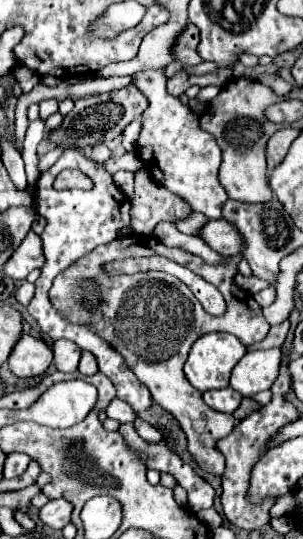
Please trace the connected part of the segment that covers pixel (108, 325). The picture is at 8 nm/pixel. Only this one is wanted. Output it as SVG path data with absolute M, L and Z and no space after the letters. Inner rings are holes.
M131 235L131 237L119 237L113 243L105 243L93 249L89 255L81 257L73 267L57 275L49 291L49 297L59 311L67 313L73 323L89 323L111 347L115 347L125 357L125 363L129 365L129 369L141 379L141 383L149 387L153 401L159 403L165 411L169 411L179 421L181 429L187 435L189 451L193 453L199 467L215 475L221 475L225 467L225 457L221 455L221 451L217 451L217 441L231 433L231 429L235 427L235 419L233 415L213 411L211 407L205 405L205 401L201 399L201 393L187 381L183 373L183 363L187 359L191 345L201 335L211 331L231 333L239 341L243 341L247 347L267 337L269 323L261 315L259 303L247 291L239 289L233 281L237 275L239 261L241 257L235 255L227 259L227 265L207 265L189 251L165 247L161 241L153 237ZM147 255L165 255L175 263L187 265L209 283L219 285L219 291L223 293L227 303L227 311L223 315L209 315L203 309L203 305L195 299L191 289L173 275L167 275L167 273L109 275L103 269L107 261L117 261L127 257L147 257ZM81 277L85 279L93 277L101 285L103 301L97 307L97 311L85 309L83 291L79 289Z

